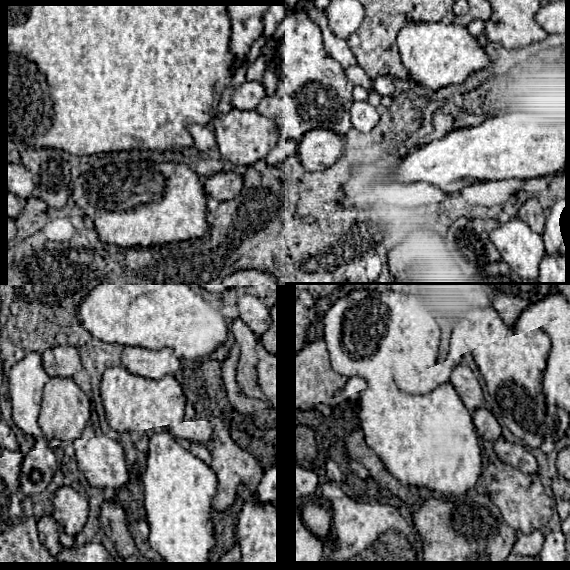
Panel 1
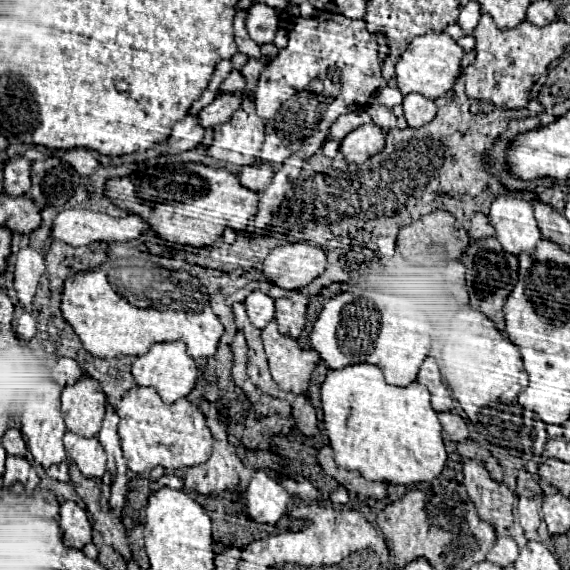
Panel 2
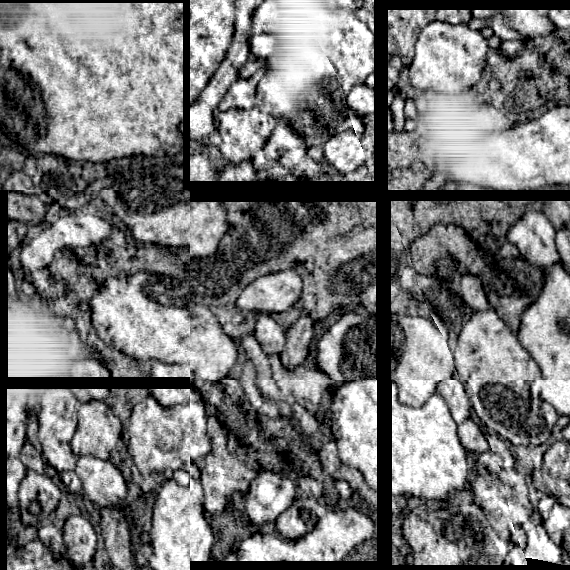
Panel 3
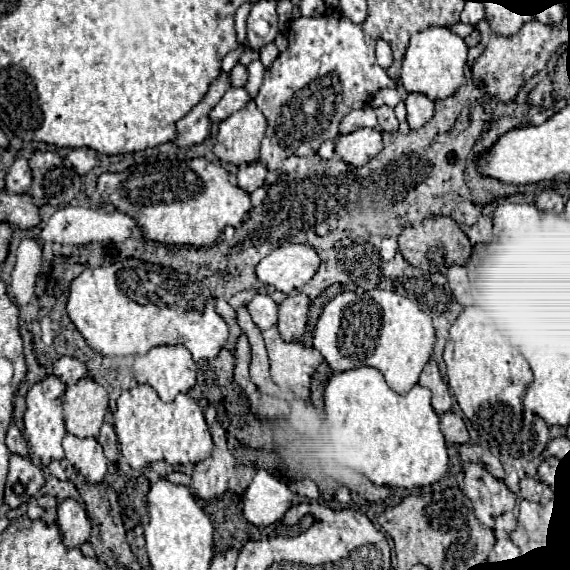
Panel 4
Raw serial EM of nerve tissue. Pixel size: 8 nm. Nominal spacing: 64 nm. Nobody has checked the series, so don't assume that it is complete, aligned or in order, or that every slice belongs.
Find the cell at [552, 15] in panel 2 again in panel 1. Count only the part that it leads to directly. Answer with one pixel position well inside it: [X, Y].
[555, 17]

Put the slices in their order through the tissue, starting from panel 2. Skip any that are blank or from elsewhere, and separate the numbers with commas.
2, 4, 3, 1

